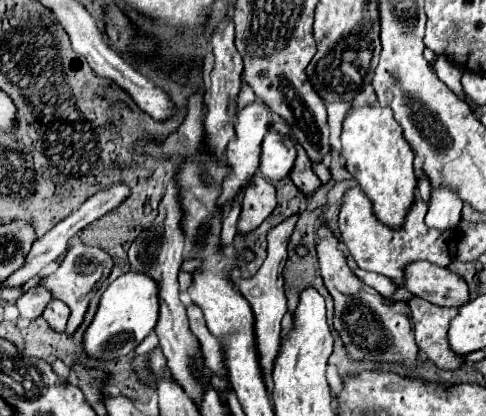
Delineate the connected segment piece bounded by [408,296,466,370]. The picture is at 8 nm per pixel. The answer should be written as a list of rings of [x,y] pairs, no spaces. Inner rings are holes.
[[[418,296],[410,298],[408,304],[412,310],[412,324],[420,352],[424,352],[438,368],[456,370],[464,366],[464,356],[456,354],[448,344],[448,326],[460,308],[436,306]]]

